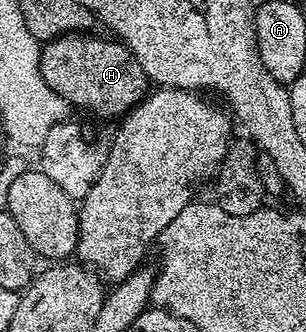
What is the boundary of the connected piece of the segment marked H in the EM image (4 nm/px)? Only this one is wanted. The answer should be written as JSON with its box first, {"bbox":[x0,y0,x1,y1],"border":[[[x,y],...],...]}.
{"bbox":[40,34,147,118],"border":[[[68,34],[46,41],[40,54],[40,71],[49,87],[68,105],[76,104],[103,118],[115,118],[123,111],[124,115],[147,95],[147,75],[123,43],[91,35]]]}

